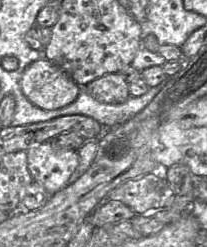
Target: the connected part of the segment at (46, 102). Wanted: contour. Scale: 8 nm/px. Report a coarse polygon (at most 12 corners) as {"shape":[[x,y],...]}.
{"shape":[[46,58],[20,86],[44,110],[74,102],[80,86]]}

